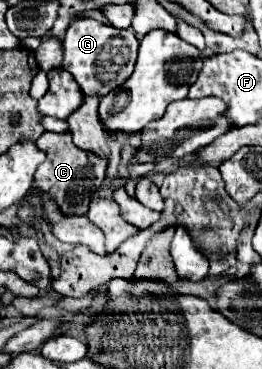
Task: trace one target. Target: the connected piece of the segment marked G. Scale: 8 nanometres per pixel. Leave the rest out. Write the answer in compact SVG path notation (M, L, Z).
M75 19L71 21L63 37L61 67L73 75L83 95L103 97L121 87L131 77L137 59L137 47L139 41L135 39L135 33L131 33L131 29L115 29L95 19Z

